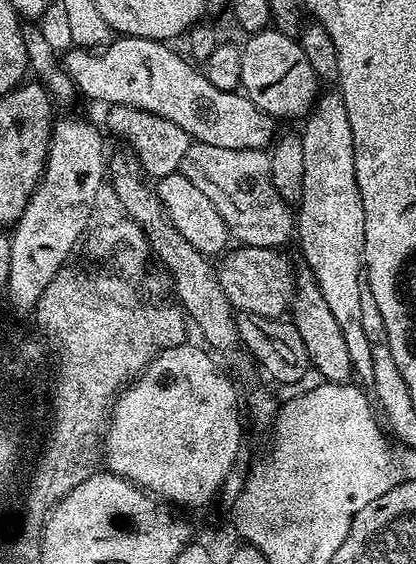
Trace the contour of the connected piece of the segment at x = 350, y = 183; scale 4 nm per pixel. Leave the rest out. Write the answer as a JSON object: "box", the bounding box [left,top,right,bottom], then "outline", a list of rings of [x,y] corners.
{"box":[294,92,374,388],"outline":[[[339,92],[321,93],[302,125],[302,192],[294,230],[298,238],[300,234],[303,265],[314,276],[318,288],[322,288],[322,297],[338,324],[338,332],[342,332],[346,352],[350,352],[353,375],[357,379],[360,377],[359,381],[365,387],[371,388],[374,384],[374,342],[368,339],[368,330],[364,327],[366,290],[362,285],[366,212],[362,208],[354,172],[354,136],[350,132],[344,97]]]}

